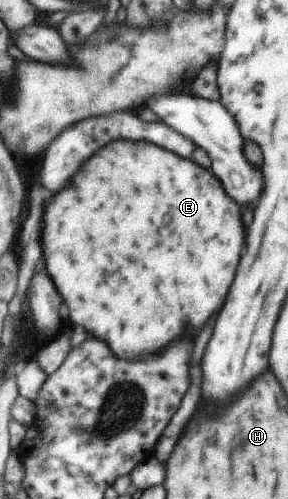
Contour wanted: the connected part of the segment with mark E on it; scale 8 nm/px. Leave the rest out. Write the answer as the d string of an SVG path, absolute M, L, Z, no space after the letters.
M114 141L106 145L96 157L90 157L86 165L82 165L80 173L70 181L62 193L54 195L46 203L46 215L44 215L44 233L42 233L42 247L46 257L46 267L64 297L64 301L70 305L72 321L76 325L86 327L96 337L106 337L112 351L122 359L136 359L144 353L156 353L162 351L168 343L178 339L184 331L196 331L206 323L206 315L212 307L216 307L222 301L222 295L226 295L228 285L234 279L234 271L242 253L244 245L244 229L240 223L240 209L238 205L222 191L216 177L212 177L206 169L202 169L198 163L190 159L182 159L180 155L162 149L148 141Z

